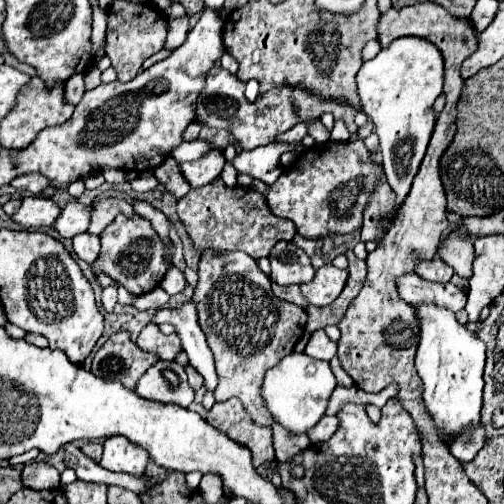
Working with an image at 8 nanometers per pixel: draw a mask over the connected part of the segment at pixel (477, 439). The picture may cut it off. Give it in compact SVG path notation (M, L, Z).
M479 422L475 426L469 426L469 430L465 430L463 434L453 436L453 440L449 440L449 452L459 462L469 462L477 456L477 452L485 446L485 442L487 442L485 424Z

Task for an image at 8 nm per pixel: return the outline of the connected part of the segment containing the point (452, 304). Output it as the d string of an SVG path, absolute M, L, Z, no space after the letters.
M405 274L397 280L399 294L409 304L433 304L439 308L449 308L453 312L459 312L465 308L467 294L461 292L457 286L449 284L437 284L423 280L417 274Z

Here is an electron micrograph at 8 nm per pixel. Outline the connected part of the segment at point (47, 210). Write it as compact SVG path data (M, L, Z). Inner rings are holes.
M27 196L23 198L21 208L13 214L13 220L27 228L39 228L39 226L51 226L59 214L61 208L53 198Z

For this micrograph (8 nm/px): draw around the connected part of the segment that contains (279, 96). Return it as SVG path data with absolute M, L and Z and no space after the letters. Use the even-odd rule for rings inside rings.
M215 66L213 70L209 70L207 86L203 88L201 98L197 100L197 122L209 124L211 128L229 130L243 146L243 150L253 150L257 146L271 144L279 134L287 132L299 122L291 96L291 86L275 86L273 90L261 94L261 106L253 106L243 94L243 82L227 70L221 70L221 66Z

